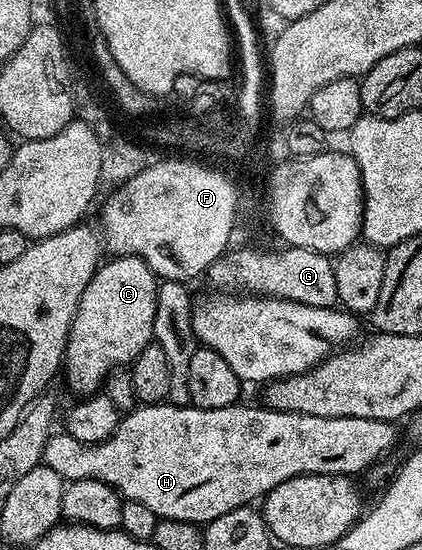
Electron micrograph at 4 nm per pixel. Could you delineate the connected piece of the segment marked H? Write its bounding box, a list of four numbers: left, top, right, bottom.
[42,402,398,526]

